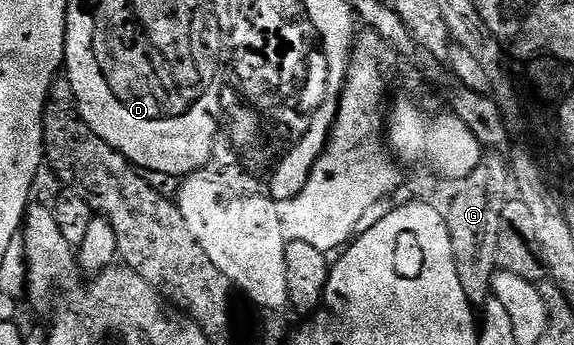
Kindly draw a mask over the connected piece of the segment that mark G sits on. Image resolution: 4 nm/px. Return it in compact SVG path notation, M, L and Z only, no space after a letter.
M500 153L481 154L478 169L470 177L459 180L452 200L446 206L450 245L454 249L454 269L458 269L458 281L462 281L462 293L468 302L483 304L492 295L492 278L498 270L496 250L498 249L499 221L508 187L510 191L510 163Z

